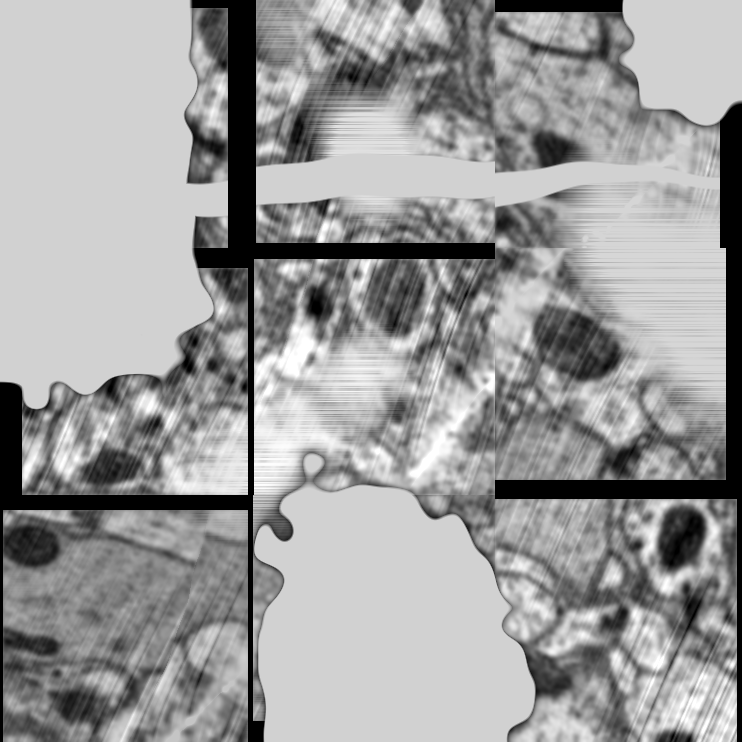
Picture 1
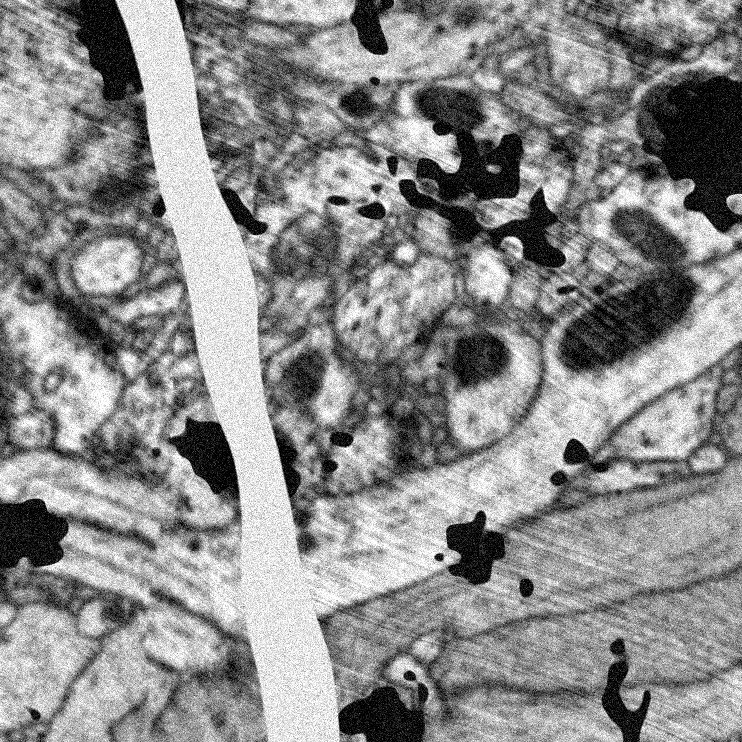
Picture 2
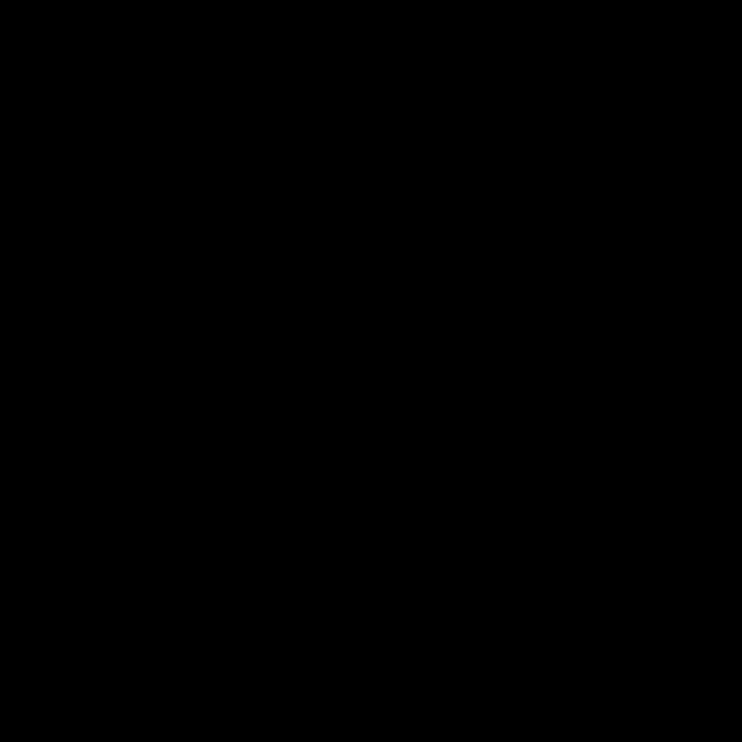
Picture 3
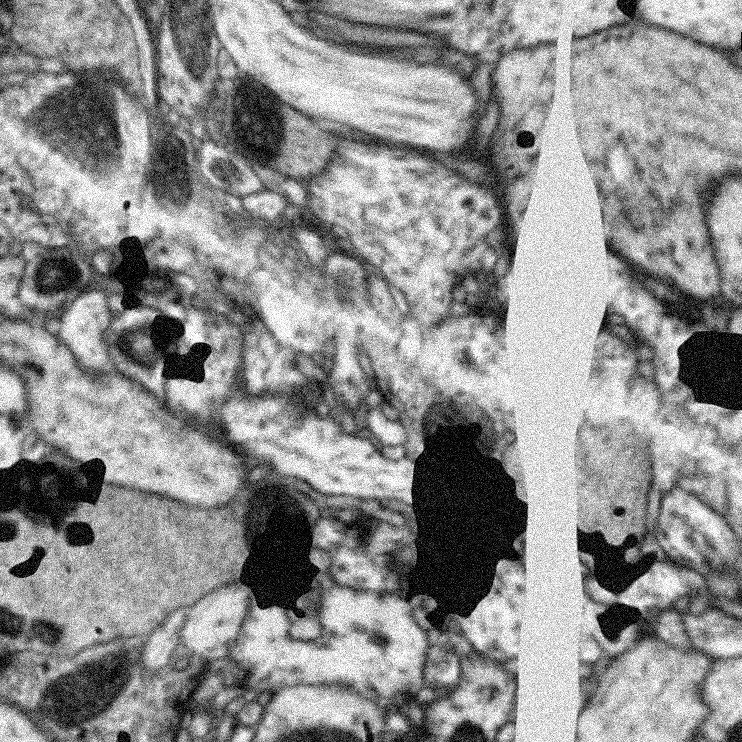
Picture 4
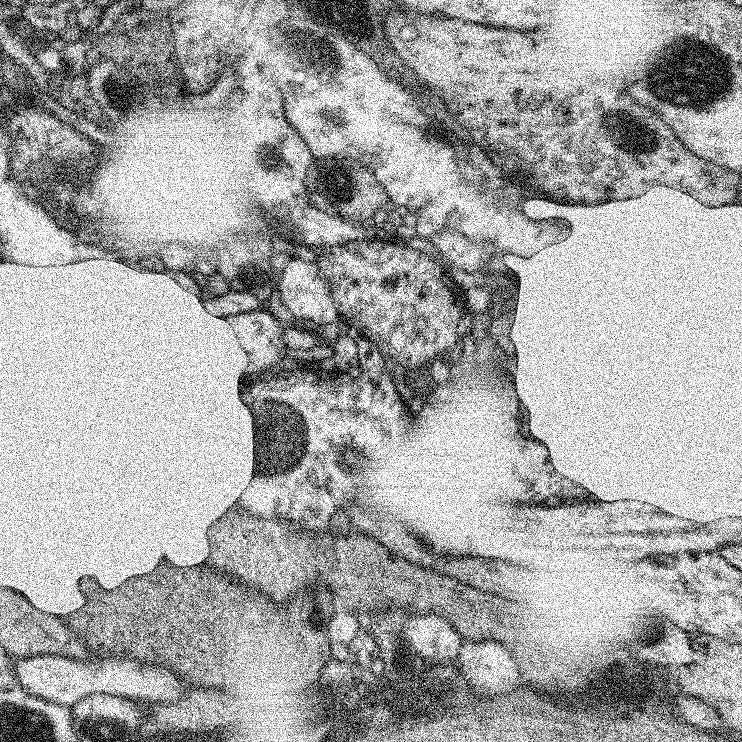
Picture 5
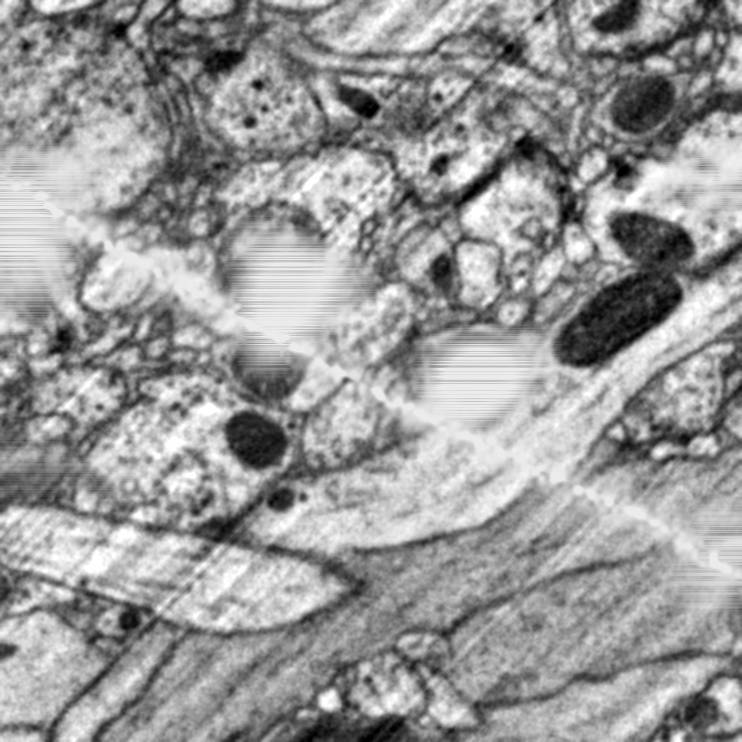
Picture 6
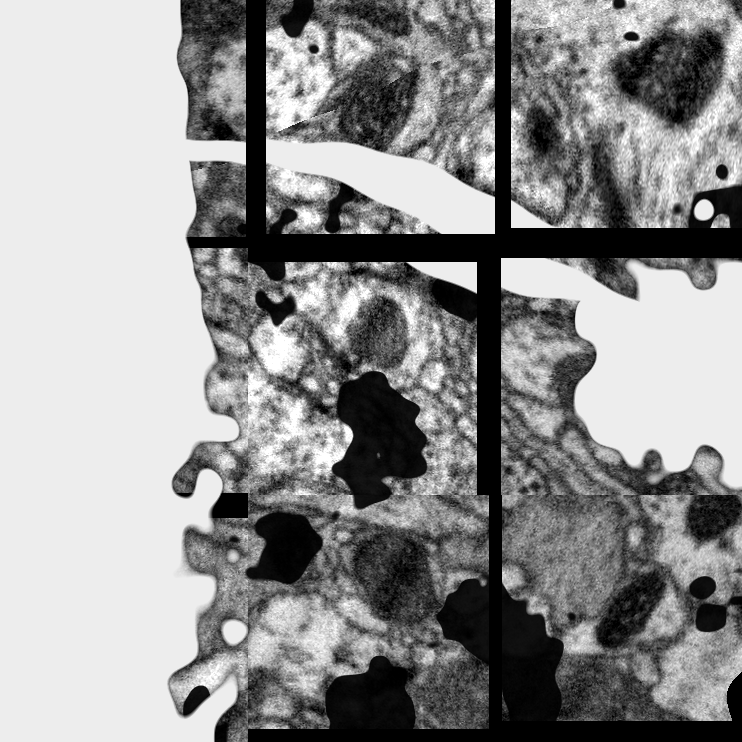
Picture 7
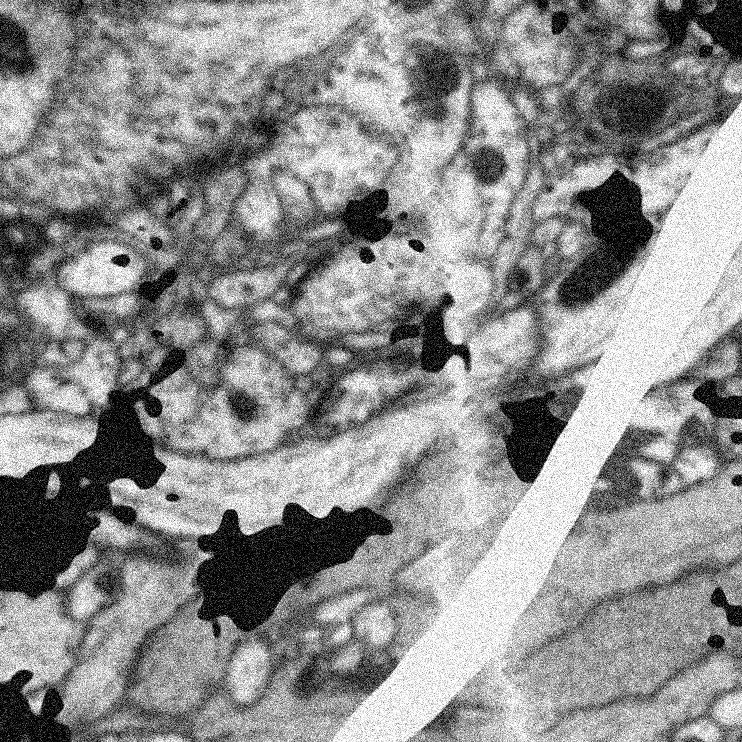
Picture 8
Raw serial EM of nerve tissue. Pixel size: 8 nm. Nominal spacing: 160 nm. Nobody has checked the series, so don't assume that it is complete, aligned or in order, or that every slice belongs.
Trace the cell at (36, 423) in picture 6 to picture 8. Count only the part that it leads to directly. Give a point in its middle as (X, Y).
(14, 400)

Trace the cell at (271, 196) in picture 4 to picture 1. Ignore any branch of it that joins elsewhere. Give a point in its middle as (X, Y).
(294, 272)

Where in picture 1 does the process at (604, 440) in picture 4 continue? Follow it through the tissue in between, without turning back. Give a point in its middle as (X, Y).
(554, 504)

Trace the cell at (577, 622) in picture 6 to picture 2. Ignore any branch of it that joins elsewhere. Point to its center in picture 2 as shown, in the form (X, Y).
(672, 638)

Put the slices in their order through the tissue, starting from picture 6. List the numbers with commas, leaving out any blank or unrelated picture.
6, 2, 8, 5, 7, 1, 4

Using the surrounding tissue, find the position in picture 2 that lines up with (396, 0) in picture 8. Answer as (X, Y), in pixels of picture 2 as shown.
(440, 38)

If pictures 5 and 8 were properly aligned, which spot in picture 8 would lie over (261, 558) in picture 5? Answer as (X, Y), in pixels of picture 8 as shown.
(464, 560)

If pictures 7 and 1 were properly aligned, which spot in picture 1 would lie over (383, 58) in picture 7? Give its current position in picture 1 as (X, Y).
(354, 90)

